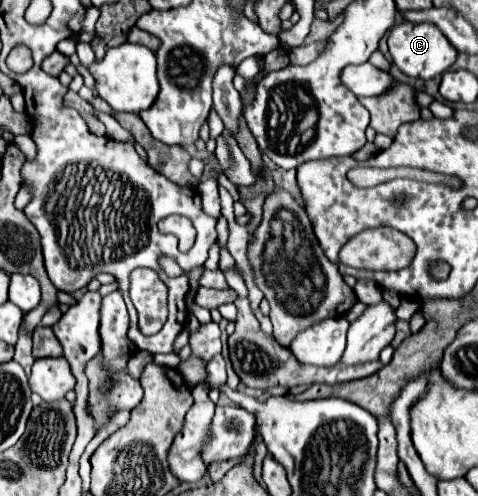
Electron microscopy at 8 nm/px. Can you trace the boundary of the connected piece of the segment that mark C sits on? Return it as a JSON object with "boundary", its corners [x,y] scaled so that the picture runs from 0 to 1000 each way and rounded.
{"boundary":[[[845,40],[841,48],[828,48],[812,69],[812,97],[820,109],[820,125],[849,153],[883,157],[883,161],[900,161],[908,153],[929,149],[937,137],[946,137],[946,129],[958,117],[958,101],[946,97],[941,81],[933,81],[933,73],[921,65],[921,56],[912,56],[908,48],[895,48],[895,44],[862,48],[862,44]]]}

